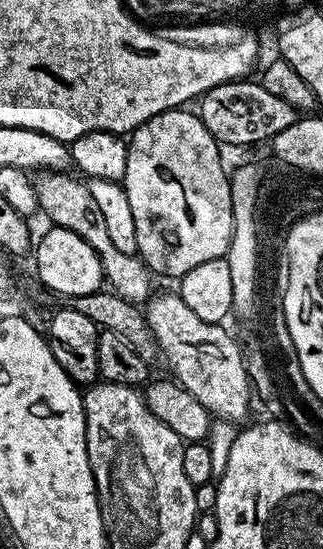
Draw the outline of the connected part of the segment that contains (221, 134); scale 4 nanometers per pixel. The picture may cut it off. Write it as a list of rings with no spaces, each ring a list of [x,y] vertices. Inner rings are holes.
[[[228,81],[214,87],[199,101],[198,115],[211,136],[222,146],[248,146],[271,141],[298,118],[297,109],[270,94],[263,83]]]

